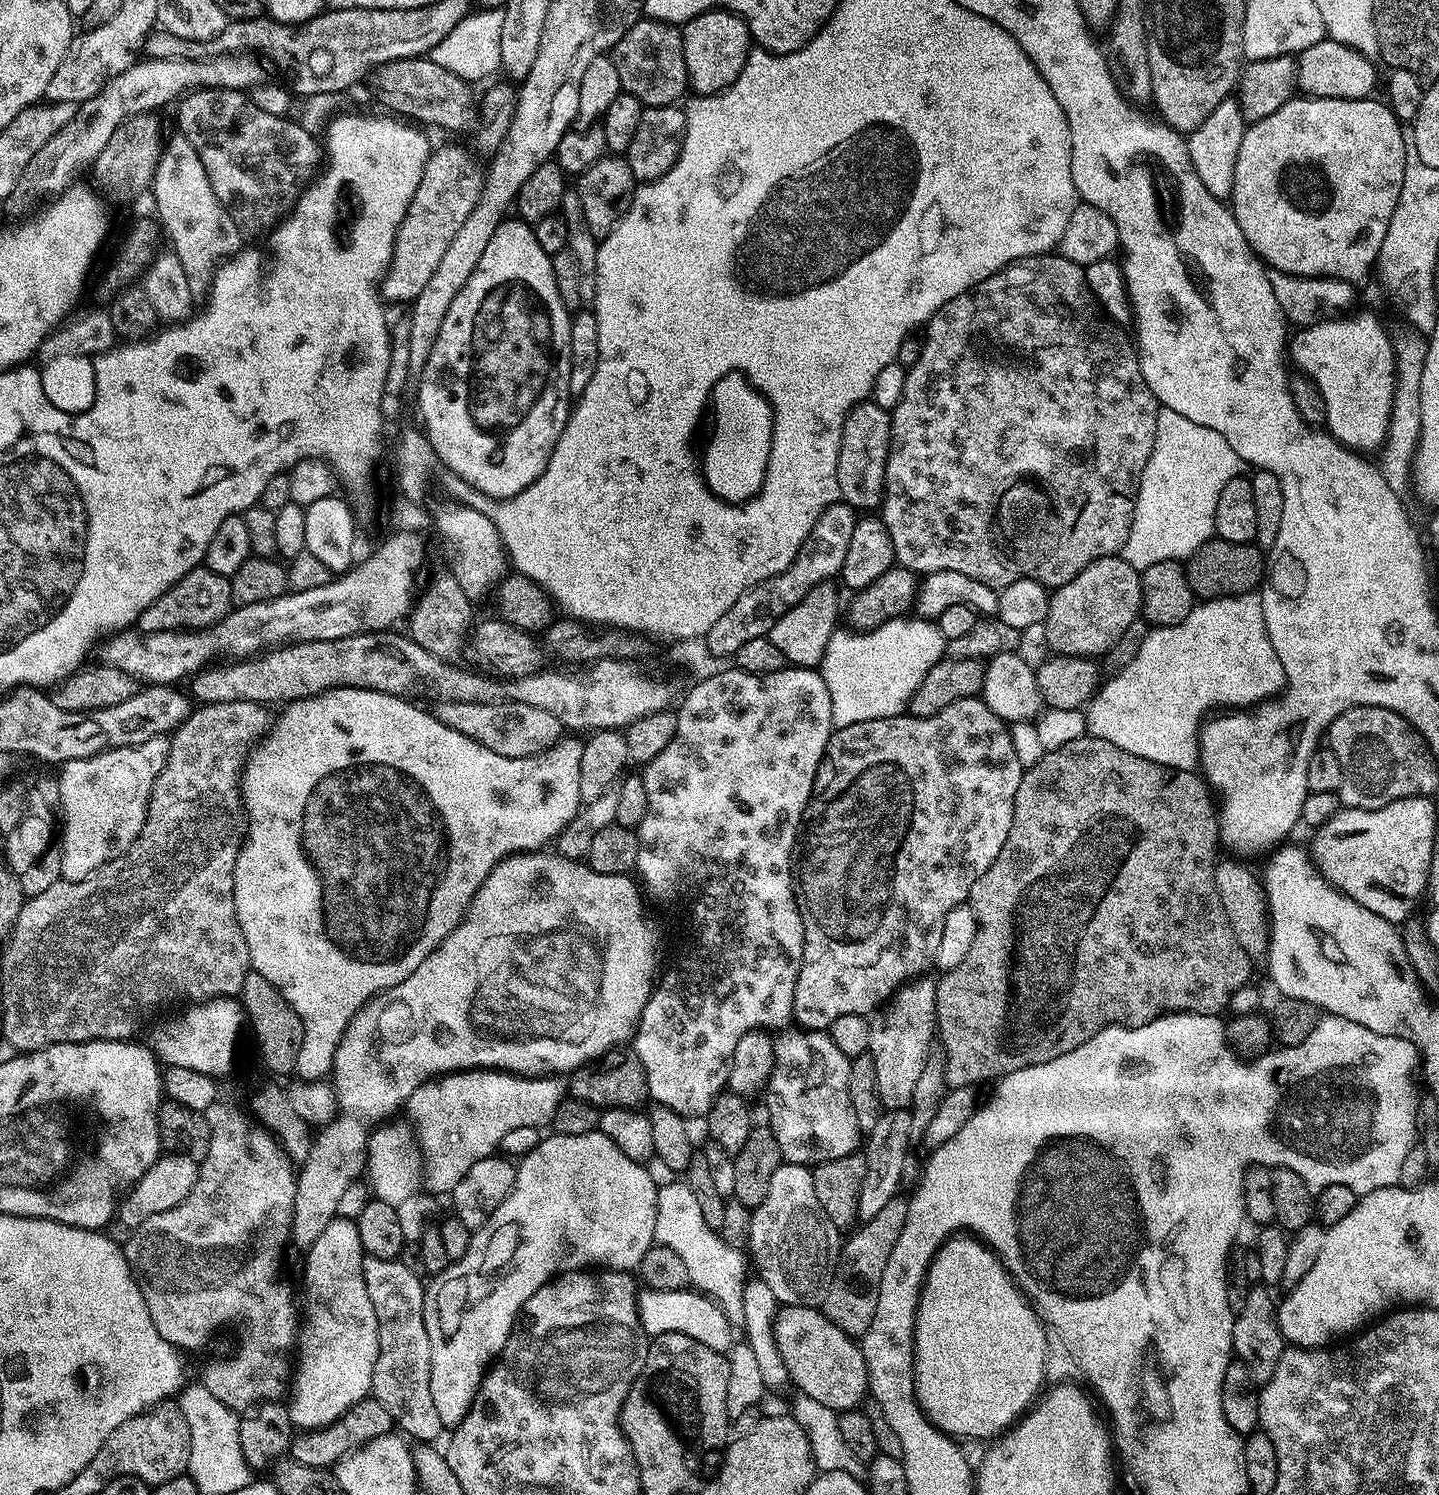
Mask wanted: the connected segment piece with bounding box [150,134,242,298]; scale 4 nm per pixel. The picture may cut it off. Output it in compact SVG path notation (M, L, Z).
M176 134L172 141L163 145L156 173L152 175L150 193L156 199L156 212L159 227L168 235L172 243L171 251L182 264L187 277L190 293L195 298L207 297L212 291L212 280L217 269L225 261L236 255L242 248L242 237L234 218L218 202L201 159L182 134Z

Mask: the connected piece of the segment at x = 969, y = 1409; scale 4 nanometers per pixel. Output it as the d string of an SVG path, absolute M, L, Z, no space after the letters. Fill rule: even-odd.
M953 1235L940 1245L940 1249L932 1259L932 1264L928 1267L927 1274L924 1275L924 1287L920 1289L920 1305L916 1308L914 1375L916 1378L916 1400L920 1403L920 1409L927 1414L929 1420L940 1431L947 1432L953 1438L983 1441L984 1436L999 1437L1029 1411L1030 1405L1037 1399L1038 1393L1041 1391L1040 1383L1044 1380L1044 1359L1048 1356L1048 1340L1044 1337L1044 1332L1046 1333L1046 1328L1041 1317L1035 1307L1026 1299L1016 1281L1009 1276L1007 1268L1000 1263L1000 1257L987 1244L971 1235Z

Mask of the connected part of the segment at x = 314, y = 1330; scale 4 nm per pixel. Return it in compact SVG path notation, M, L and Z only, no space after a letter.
M355 1219L331 1220L316 1241L307 1245L306 1252L302 1327L298 1332L298 1355L290 1377L292 1400L287 1401L293 1425L300 1430L324 1428L353 1408L359 1400L365 1399L372 1390L372 1371L378 1358L378 1318L374 1318L374 1306L370 1302L370 1293L366 1291L364 1247L362 1238L358 1238Z

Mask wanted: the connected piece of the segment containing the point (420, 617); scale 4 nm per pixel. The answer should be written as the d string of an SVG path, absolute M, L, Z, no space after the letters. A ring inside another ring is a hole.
M451 574L436 577L428 586L424 593L419 593L418 599L413 603L410 609L410 615L407 617L406 628L407 635L412 637L422 650L437 656L439 660L445 662L456 662L461 658L464 648L466 652L466 638L464 642L464 632L471 633L474 628L474 619L472 620L473 605L466 598L462 586Z

